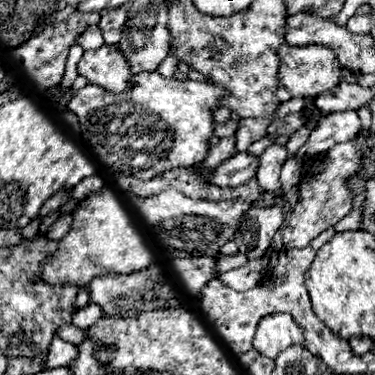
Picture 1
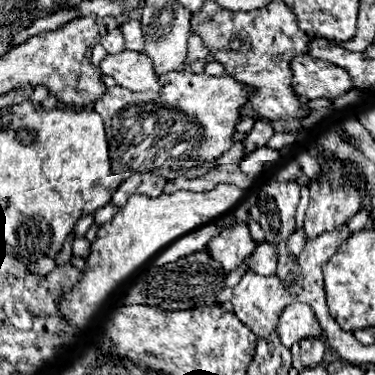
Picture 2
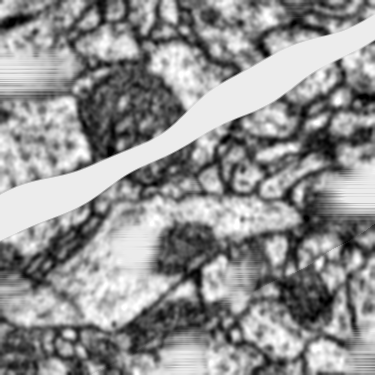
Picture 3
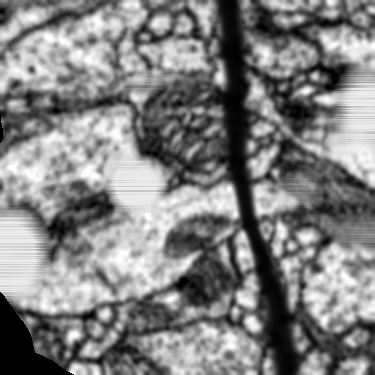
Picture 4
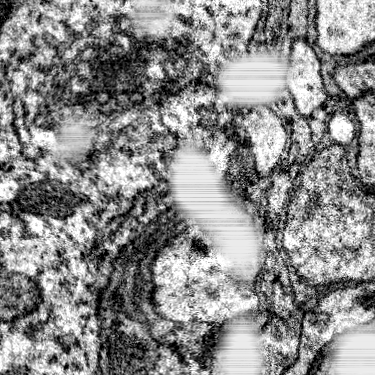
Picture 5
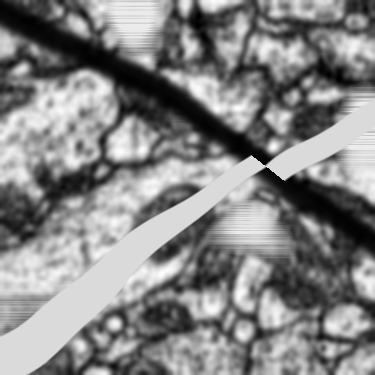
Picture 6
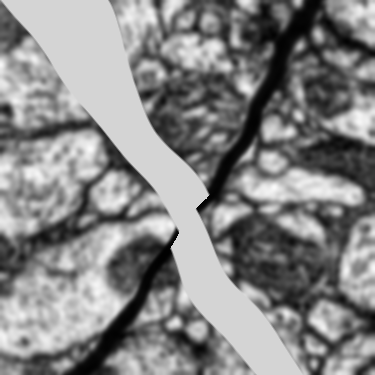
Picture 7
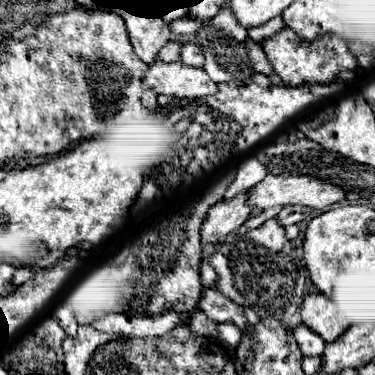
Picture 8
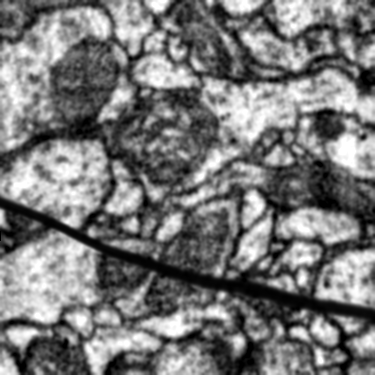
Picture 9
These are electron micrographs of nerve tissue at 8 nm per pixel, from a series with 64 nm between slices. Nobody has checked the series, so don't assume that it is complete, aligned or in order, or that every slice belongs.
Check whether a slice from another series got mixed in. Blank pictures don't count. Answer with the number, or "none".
5

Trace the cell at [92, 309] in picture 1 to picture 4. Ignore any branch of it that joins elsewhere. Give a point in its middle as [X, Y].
[95, 330]

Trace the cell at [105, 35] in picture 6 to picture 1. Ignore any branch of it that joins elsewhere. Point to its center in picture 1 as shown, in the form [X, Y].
[91, 38]

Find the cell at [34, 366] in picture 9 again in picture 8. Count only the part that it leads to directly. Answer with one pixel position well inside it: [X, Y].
[35, 361]

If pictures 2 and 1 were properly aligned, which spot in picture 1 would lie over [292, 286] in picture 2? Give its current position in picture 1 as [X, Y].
[275, 300]

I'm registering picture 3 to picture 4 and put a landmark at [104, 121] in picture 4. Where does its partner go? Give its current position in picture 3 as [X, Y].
[50, 113]

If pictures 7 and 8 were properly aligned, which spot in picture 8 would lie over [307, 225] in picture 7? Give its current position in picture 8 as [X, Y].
[276, 229]

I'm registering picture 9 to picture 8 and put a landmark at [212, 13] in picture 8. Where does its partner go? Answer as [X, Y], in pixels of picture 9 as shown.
[194, 1]

